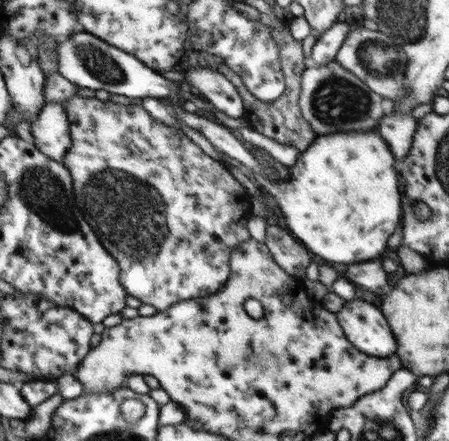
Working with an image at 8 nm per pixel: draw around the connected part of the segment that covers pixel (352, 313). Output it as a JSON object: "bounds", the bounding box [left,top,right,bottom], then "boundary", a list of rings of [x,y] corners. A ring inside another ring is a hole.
{"bounds":[337,299,398,358],"boundary":[[[352,299],[337,312],[344,335],[363,354],[388,358],[397,354],[398,343],[379,307]]]}

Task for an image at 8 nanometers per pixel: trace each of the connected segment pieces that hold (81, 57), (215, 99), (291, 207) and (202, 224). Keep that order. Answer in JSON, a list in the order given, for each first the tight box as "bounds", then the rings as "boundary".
[{"bounds":[57,31,181,100],"boundary":[[[86,31],[74,33],[67,41],[61,42],[57,48],[57,70],[62,76],[79,88],[90,90],[106,90],[112,94],[128,96],[128,98],[158,98],[169,100],[181,89],[180,83],[162,77],[159,72],[148,68],[135,56],[113,47]]]},{"bounds":[185,67,245,118],"boundary":[[[200,67],[188,71],[185,77],[187,78],[187,82],[189,82],[187,88],[190,87],[196,93],[202,94],[212,106],[221,110],[226,116],[230,116],[230,118],[241,118],[244,116],[245,110],[242,97],[238,94],[236,87],[223,74],[209,68]]]},{"bounds":[252,130,401,265],"boundary":[[[372,130],[370,132],[344,132],[344,133],[332,133],[325,135],[317,135],[316,138],[311,142],[311,145],[299,154],[298,160],[290,167],[290,177],[286,180],[281,181],[281,184],[270,185],[268,181],[268,162],[259,153],[253,152],[252,154],[259,160],[259,163],[263,166],[263,174],[255,174],[252,178],[259,186],[262,191],[269,194],[270,200],[278,205],[282,215],[287,221],[290,234],[302,243],[314,256],[316,261],[326,262],[331,264],[347,264],[351,265],[362,261],[370,261],[378,256],[385,255],[388,250],[388,238],[394,234],[394,230],[398,228],[400,222],[400,196],[401,193],[398,191],[398,162],[394,153],[391,151],[389,146],[386,146],[386,141],[376,132]]]},{"bounds":[61,95,253,311],"boundary":[[[81,95],[71,96],[61,103],[70,122],[71,136],[71,147],[66,151],[62,163],[70,171],[77,207],[82,211],[94,234],[97,234],[102,246],[105,246],[105,249],[117,260],[120,267],[119,279],[127,294],[135,296],[144,304],[151,304],[158,311],[163,311],[177,302],[205,297],[220,290],[229,279],[229,258],[232,251],[241,242],[251,239],[247,221],[253,216],[249,203],[251,196],[234,178],[228,167],[222,161],[212,159],[205,154],[198,145],[186,137],[181,129],[176,130],[152,118],[142,105],[122,105],[110,100],[102,101],[96,97]]]}]

